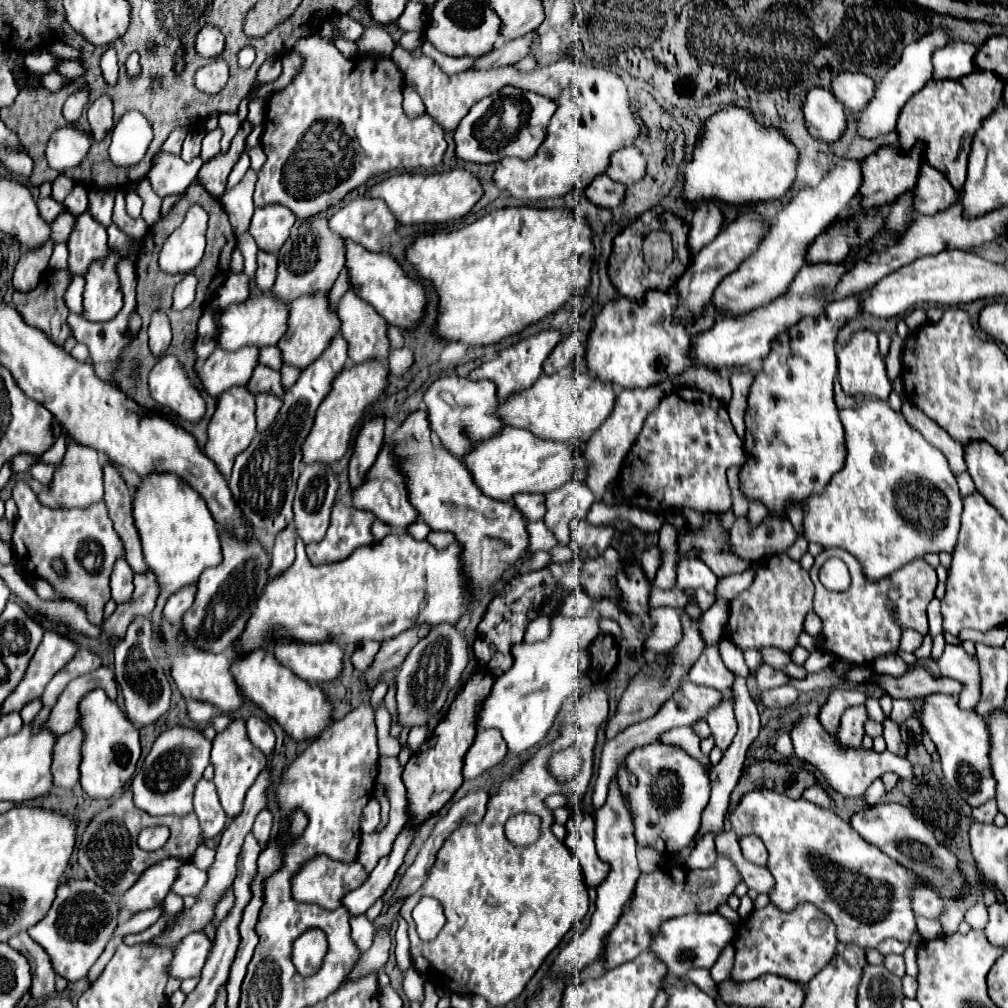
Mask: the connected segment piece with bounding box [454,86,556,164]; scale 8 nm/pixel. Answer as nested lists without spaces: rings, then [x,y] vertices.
[[[508,86],[504,90],[498,92],[500,96],[506,96],[510,100],[514,100],[514,104],[520,106],[520,128],[512,134],[494,134],[494,138],[490,140],[480,140],[476,130],[480,126],[486,124],[486,120],[494,114],[494,100],[492,96],[486,96],[484,100],[476,102],[470,112],[460,120],[456,132],[454,132],[454,142],[456,142],[456,156],[460,160],[466,160],[466,162],[478,162],[478,164],[496,164],[498,160],[502,158],[508,158],[508,156],[516,156],[516,158],[530,158],[536,154],[536,150],[540,148],[540,144],[544,142],[546,138],[546,128],[548,128],[548,122],[556,110],[556,102],[554,100],[548,100],[546,96],[540,96],[536,92],[528,92],[528,90],[520,90],[520,88],[514,88],[514,86]]]

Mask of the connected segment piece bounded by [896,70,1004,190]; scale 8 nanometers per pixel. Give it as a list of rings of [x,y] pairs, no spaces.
[[[976,70],[960,80],[930,80],[930,84],[916,92],[900,112],[896,126],[900,148],[908,152],[918,140],[922,140],[926,144],[924,162],[944,172],[952,186],[962,190],[972,138],[980,128],[982,118],[986,118],[1002,102],[1002,94],[1004,82],[1000,82],[1000,76],[988,70]]]

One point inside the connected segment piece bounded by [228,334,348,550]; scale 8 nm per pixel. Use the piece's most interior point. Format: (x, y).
(263, 482)

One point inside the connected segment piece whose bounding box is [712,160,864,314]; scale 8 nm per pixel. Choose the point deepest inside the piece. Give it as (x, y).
(764, 276)

